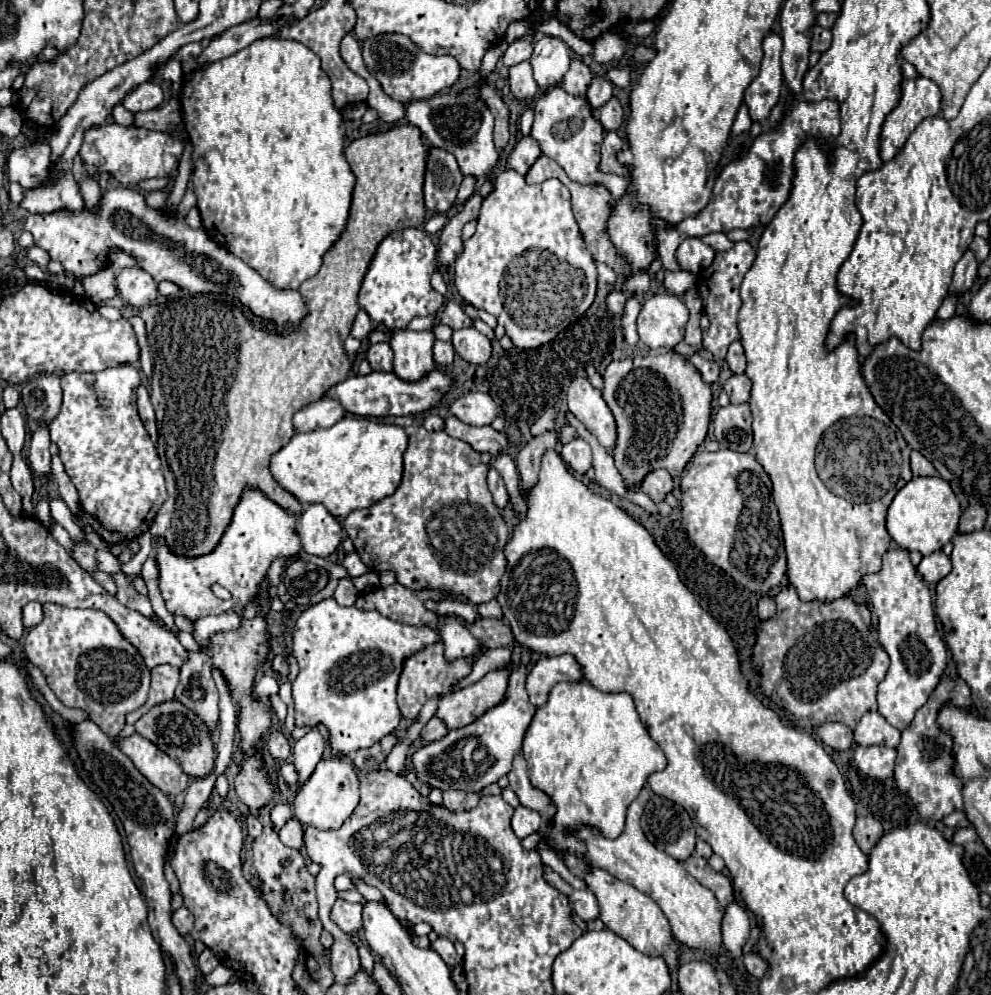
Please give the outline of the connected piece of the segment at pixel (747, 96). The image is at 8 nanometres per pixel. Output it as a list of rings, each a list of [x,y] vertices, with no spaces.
[[[770,32],[762,40],[762,68],[760,74],[750,82],[744,92],[744,102],[748,104],[750,116],[756,122],[764,122],[778,98],[782,96],[782,38],[778,32]]]

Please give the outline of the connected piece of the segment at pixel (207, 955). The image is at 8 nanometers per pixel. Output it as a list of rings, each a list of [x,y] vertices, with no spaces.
[[[204,948],[204,952],[198,956],[198,970],[202,974],[210,974],[218,964],[220,964],[220,960],[210,948]]]

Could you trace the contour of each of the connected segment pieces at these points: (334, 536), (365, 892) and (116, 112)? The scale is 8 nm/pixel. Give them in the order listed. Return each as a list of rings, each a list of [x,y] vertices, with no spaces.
[[[310,504],[298,520],[298,536],[304,552],[328,558],[342,540],[342,526],[322,504]]]
[[[354,882],[354,884],[356,884],[356,890],[358,890],[368,902],[380,902],[380,904],[386,904],[386,900],[384,900],[384,896],[382,896],[380,890],[376,890],[376,888],[372,888],[372,886],[366,886],[364,882]]]
[[[122,104],[114,106],[112,118],[114,118],[116,124],[122,124],[122,126],[134,126],[134,114],[132,114],[130,110],[126,110]]]

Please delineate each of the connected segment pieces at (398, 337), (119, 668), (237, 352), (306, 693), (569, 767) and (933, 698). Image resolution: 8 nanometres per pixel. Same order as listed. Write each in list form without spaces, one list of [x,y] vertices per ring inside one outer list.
[[[396,330],[390,338],[390,348],[394,350],[394,374],[406,382],[418,382],[422,376],[436,368],[432,358],[434,334]]]
[[[42,604],[44,608],[44,618],[38,626],[30,628],[30,632],[24,638],[24,654],[26,658],[38,666],[52,692],[58,696],[58,700],[68,706],[68,708],[80,708],[84,710],[100,728],[106,736],[118,736],[124,728],[126,714],[140,708],[150,690],[150,670],[142,662],[142,656],[122,634],[118,632],[116,624],[100,610],[92,608],[66,608],[60,604]]]
[[[394,124],[386,132],[368,134],[354,140],[346,150],[346,158],[356,176],[352,210],[340,240],[324,256],[322,268],[316,276],[300,286],[306,298],[308,314],[298,328],[288,334],[272,334],[256,328],[242,310],[214,300],[212,294],[198,294],[188,298],[174,298],[160,304],[150,304],[140,310],[148,330],[148,344],[154,356],[154,374],[150,384],[150,398],[158,418],[158,452],[166,458],[172,478],[168,478],[168,498],[152,522],[154,538],[164,536],[176,554],[208,554],[222,538],[222,530],[230,524],[230,514],[246,486],[258,486],[268,498],[274,498],[292,514],[302,514],[302,504],[286,492],[270,474],[268,460],[274,452],[290,442],[294,436],[292,416],[298,408],[316,402],[324,392],[342,382],[352,364],[344,354],[340,338],[348,338],[352,322],[360,310],[358,290],[376,254],[378,244],[392,232],[404,228],[420,228],[424,224],[424,174],[430,146],[426,144],[418,126]]]
[[[334,598],[306,608],[298,616],[292,630],[292,652],[300,666],[300,672],[292,682],[296,726],[324,724],[330,734],[330,752],[336,758],[378,744],[386,734],[392,734],[400,722],[400,710],[396,706],[396,686],[404,658],[422,650],[422,646],[434,644],[438,640],[438,634],[430,628],[414,628],[394,622],[376,610],[364,612],[354,606],[340,606]]]
[[[558,682],[552,688],[548,702],[536,710],[532,724],[528,726],[522,754],[528,762],[528,778],[532,786],[544,792],[556,806],[556,814],[546,838],[548,846],[558,854],[574,854],[586,866],[592,866],[592,860],[588,858],[586,844],[576,836],[576,830],[582,826],[592,826],[604,838],[618,838],[624,830],[626,810],[638,798],[646,778],[652,772],[664,770],[666,766],[666,756],[640,722],[632,696],[626,692],[604,694],[584,682]]]
[[[944,678],[936,690],[930,694],[928,702],[916,712],[912,724],[902,730],[902,740],[896,746],[898,758],[896,758],[896,770],[894,770],[894,780],[896,786],[908,794],[920,812],[922,818],[936,822],[942,820],[944,816],[962,810],[962,782],[960,778],[952,776],[954,768],[954,756],[952,756],[952,738],[940,730],[936,724],[936,714],[942,704],[954,704],[968,708],[972,706],[970,698],[970,688],[962,678]]]

